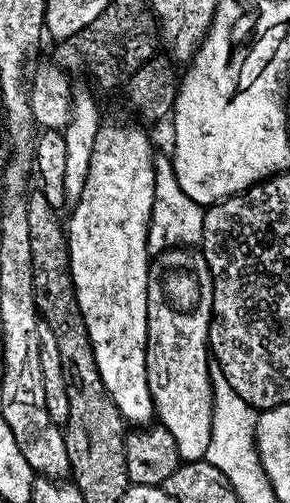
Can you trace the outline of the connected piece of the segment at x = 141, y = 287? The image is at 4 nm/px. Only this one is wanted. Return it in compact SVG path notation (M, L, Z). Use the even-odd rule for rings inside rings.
M105 121L99 127L91 151L86 185L77 203L72 204L73 216L69 221L67 219L67 236L69 272L73 278L77 304L87 325L99 377L103 377L103 385L126 424L149 425L155 419L151 389L147 385L147 277L151 262L149 222L155 201L155 152L149 144L148 133L144 131L146 128L133 123Z

